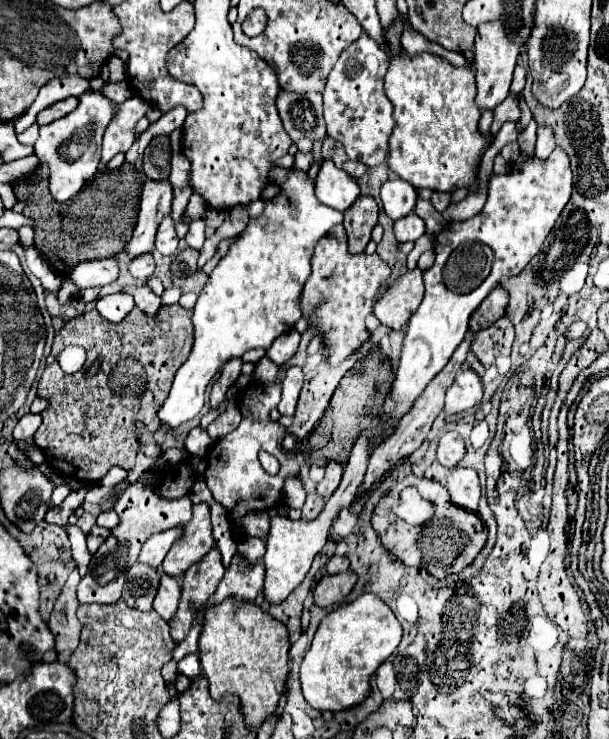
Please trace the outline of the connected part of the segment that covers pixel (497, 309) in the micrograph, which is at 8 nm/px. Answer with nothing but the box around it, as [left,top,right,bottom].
[469,287,509,331]

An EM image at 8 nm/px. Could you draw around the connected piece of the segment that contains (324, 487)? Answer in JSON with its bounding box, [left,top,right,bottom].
[317,459,343,499]

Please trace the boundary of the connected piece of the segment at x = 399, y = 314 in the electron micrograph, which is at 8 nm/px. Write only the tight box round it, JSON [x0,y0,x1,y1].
[373,269,423,329]

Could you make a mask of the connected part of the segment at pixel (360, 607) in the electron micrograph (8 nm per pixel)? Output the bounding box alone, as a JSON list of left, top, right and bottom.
[299,593,403,711]

